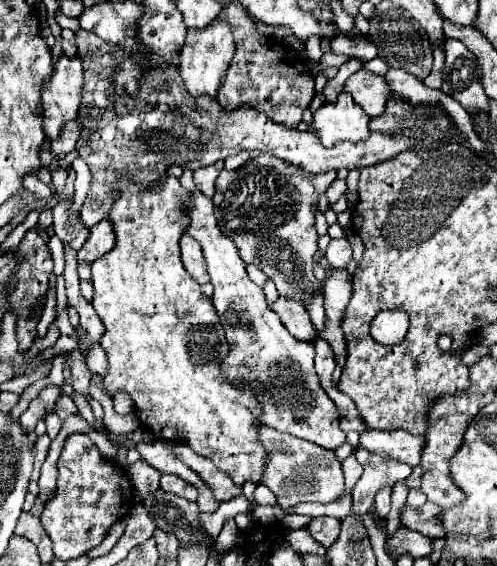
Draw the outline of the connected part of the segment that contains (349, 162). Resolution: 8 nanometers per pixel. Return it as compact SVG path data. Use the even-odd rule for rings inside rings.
M97 54L83 62L85 66L85 88L81 94L83 118L77 120L81 134L77 140L79 158L91 170L89 194L81 208L83 224L95 226L99 220L107 218L111 212L111 200L115 200L115 180L127 176L133 184L147 188L151 182L159 180L169 166L179 164L181 168L201 168L217 160L225 160L241 150L261 150L269 152L281 160L287 160L307 172L319 174L339 168L363 168L379 164L393 158L395 154L415 148L413 136L403 134L381 134L373 132L363 144L335 144L335 148L325 148L315 132L299 132L283 128L269 120L263 112L241 106L233 112L225 112L215 98L201 96L193 100L183 90L183 80L177 68L157 68L143 76L139 96L115 96L109 92L109 78L115 64L127 56ZM117 116L117 122L93 122Z

